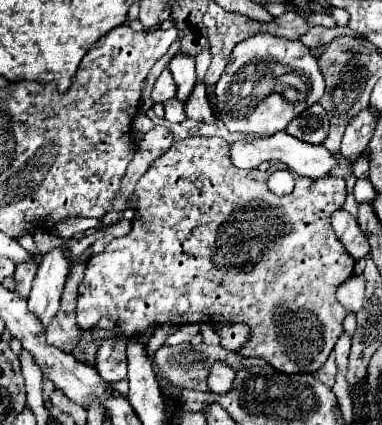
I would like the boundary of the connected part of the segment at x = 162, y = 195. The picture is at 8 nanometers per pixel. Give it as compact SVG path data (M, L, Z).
M186 138L186 140L174 142L170 146L170 150L164 152L150 166L150 170L138 180L136 190L134 190L136 216L134 216L134 224L132 224L130 234L124 236L124 238L112 240L104 248L104 252L100 252L100 254L96 254L88 260L84 280L78 286L76 322L82 330L88 330L88 328L94 328L96 322L102 316L110 314L116 320L116 328L128 338L142 334L152 324L182 326L182 324L204 324L204 322L208 322L208 324L220 324L220 322L236 324L236 322L240 322L240 324L250 326L250 330L252 330L250 338L236 350L240 356L244 356L244 358L262 358L282 374L312 374L312 372L316 372L324 366L330 352L334 350L334 344L336 344L338 336L344 332L342 330L342 320L346 316L346 310L336 300L336 288L348 276L352 276L354 260L352 260L352 256L348 256L346 248L336 238L336 234L332 230L332 224L330 224L330 216L332 216L334 210L342 208L342 204L346 200L346 182L344 182L344 178L340 178L336 174L326 174L326 176L312 178L312 180L294 174L294 180L296 180L294 192L288 194L288 196L276 196L268 190L266 182L268 182L272 172L284 168L282 164L272 164L266 172L262 172L262 170L238 170L228 160L226 152L228 152L228 142L224 142L222 138Z

